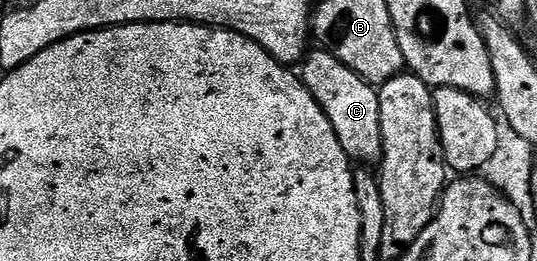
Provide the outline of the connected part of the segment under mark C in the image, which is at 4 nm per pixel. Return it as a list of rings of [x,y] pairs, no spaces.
[[[320,48],[310,49],[306,53],[299,66],[299,77],[311,92],[311,96],[315,96],[319,108],[323,108],[327,120],[331,120],[331,128],[335,128],[335,136],[339,136],[339,144],[343,144],[343,152],[347,152],[350,160],[354,163],[380,163],[378,87],[365,82],[358,74],[351,72],[347,64],[335,60],[335,56]]]

